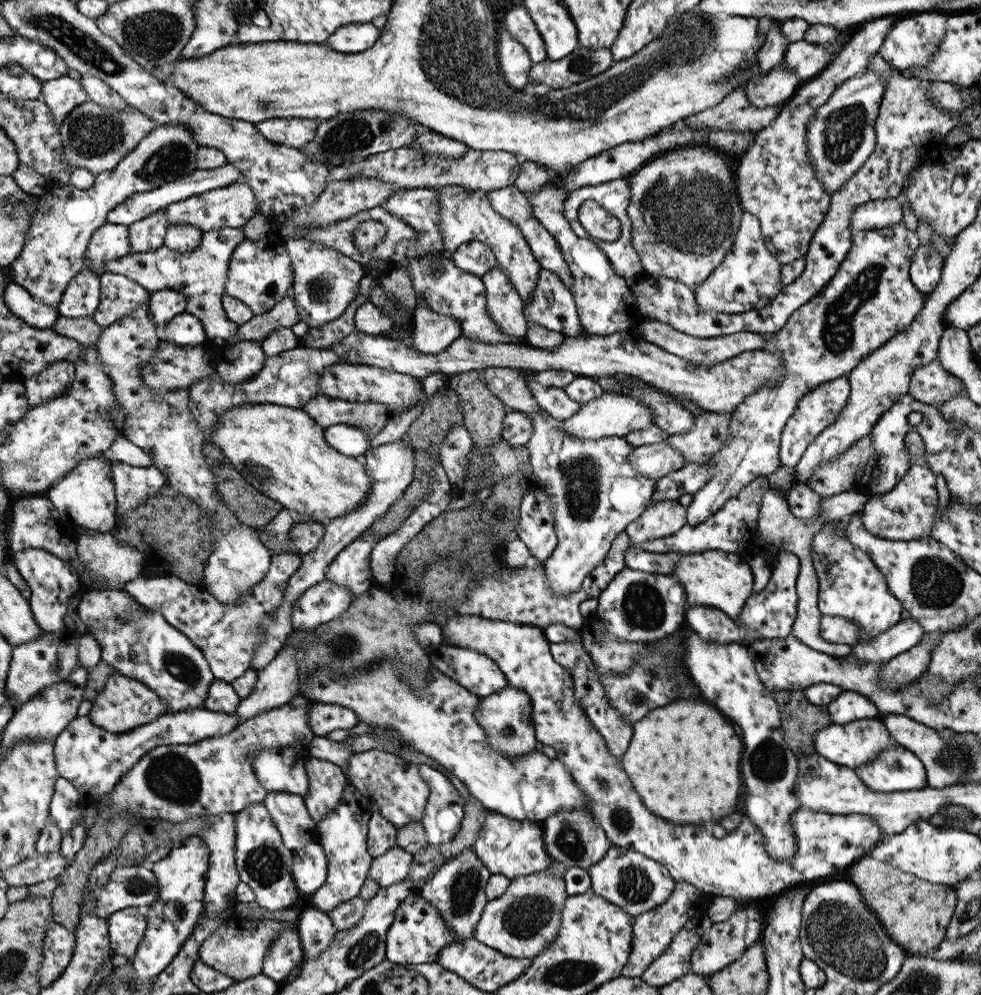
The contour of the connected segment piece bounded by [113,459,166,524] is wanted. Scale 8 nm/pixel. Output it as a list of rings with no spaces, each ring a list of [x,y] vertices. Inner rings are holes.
[[[118,460],[113,461],[113,481],[116,483],[118,524],[124,521],[124,515],[138,508],[156,494],[166,477],[154,465],[146,468],[130,466]]]

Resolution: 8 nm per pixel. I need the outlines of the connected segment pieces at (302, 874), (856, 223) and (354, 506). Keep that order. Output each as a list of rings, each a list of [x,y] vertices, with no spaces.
[[[320,844],[295,850],[293,875],[298,890],[306,894],[316,893],[328,880],[328,863],[328,856]]]
[[[898,198],[873,200],[860,204],[851,216],[852,232],[880,230],[903,220],[903,206]]]
[[[270,402],[229,408],[218,419],[212,442],[221,447],[246,481],[285,507],[264,527],[275,535],[288,533],[295,524],[288,509],[326,524],[356,511],[372,492],[373,481],[366,465],[334,450],[326,442],[324,428],[301,408]]]

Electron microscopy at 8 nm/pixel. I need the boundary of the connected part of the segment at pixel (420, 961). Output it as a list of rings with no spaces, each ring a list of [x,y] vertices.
[[[417,891],[411,892],[396,909],[393,923],[387,932],[385,955],[386,960],[399,965],[423,965],[434,963],[440,949],[458,942],[455,930],[444,924],[437,908]]]

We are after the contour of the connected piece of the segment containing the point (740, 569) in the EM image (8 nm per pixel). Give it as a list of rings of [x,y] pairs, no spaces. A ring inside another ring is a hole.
[[[709,550],[684,555],[680,560],[670,574],[673,574],[685,588],[687,606],[712,606],[722,610],[736,622],[744,603],[752,595],[754,582],[750,565],[744,559],[744,553]]]

